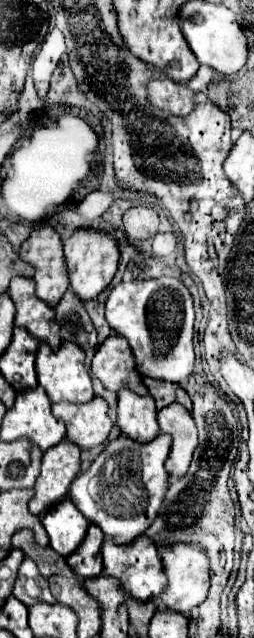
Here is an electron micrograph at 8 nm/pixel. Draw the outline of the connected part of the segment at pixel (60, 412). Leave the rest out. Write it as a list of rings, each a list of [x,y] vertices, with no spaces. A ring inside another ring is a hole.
[[[94,395],[88,403],[54,403],[52,413],[66,423],[66,437],[80,449],[102,445],[112,429],[108,403],[100,395]]]

